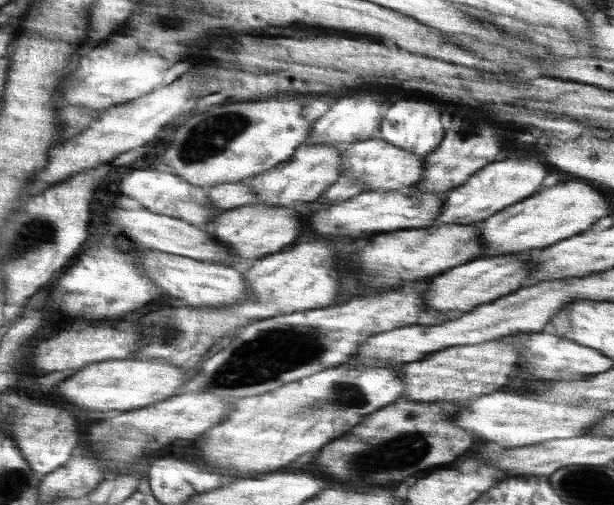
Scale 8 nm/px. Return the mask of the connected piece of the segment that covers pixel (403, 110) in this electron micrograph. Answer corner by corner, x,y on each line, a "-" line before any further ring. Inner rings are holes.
418,99
396,101
386,111
380,125
380,135
384,141
390,142
392,145
426,157
430,152
436,151
444,137
444,129
440,123
440,105
428,103
428,101
418,101

